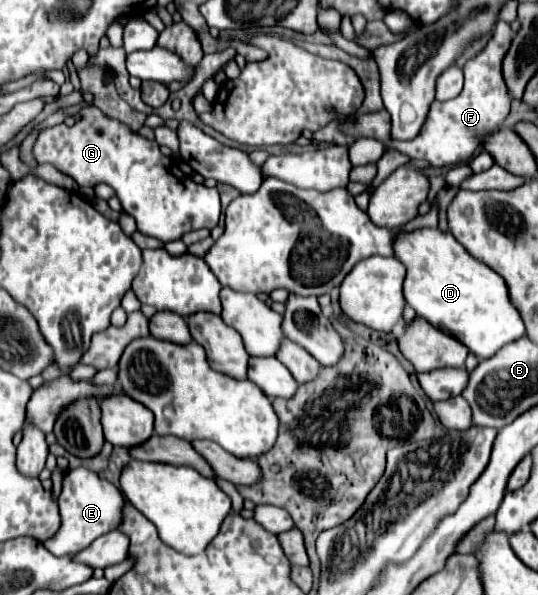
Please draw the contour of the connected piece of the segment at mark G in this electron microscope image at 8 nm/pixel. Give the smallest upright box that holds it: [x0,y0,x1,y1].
[33,105,221,243]

